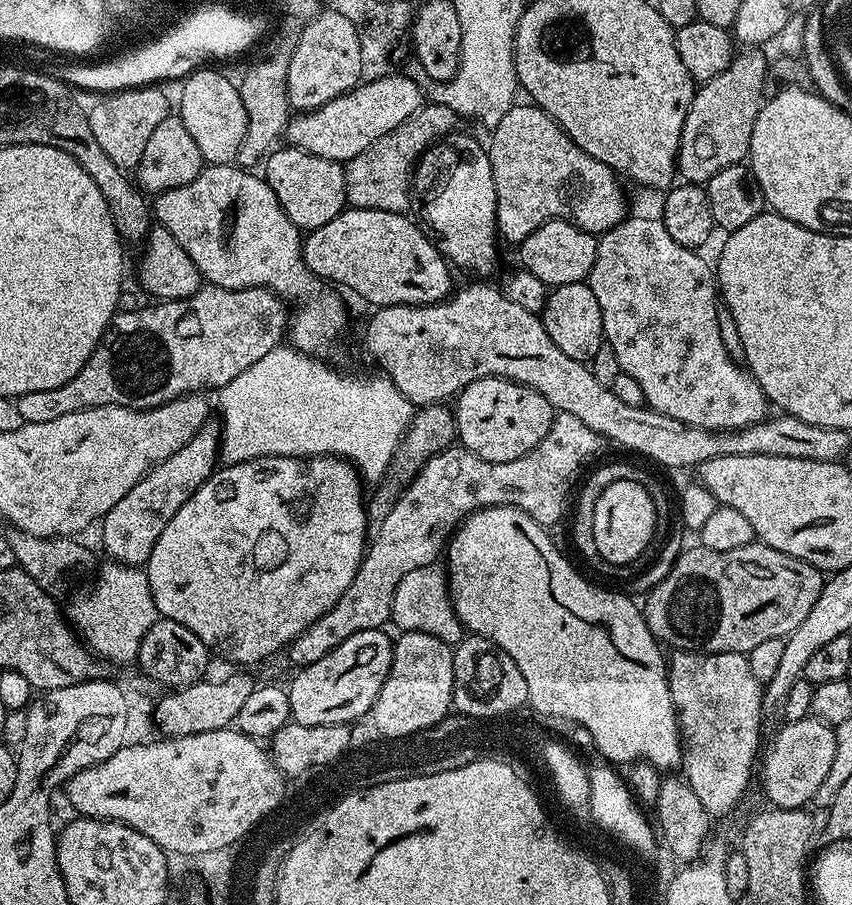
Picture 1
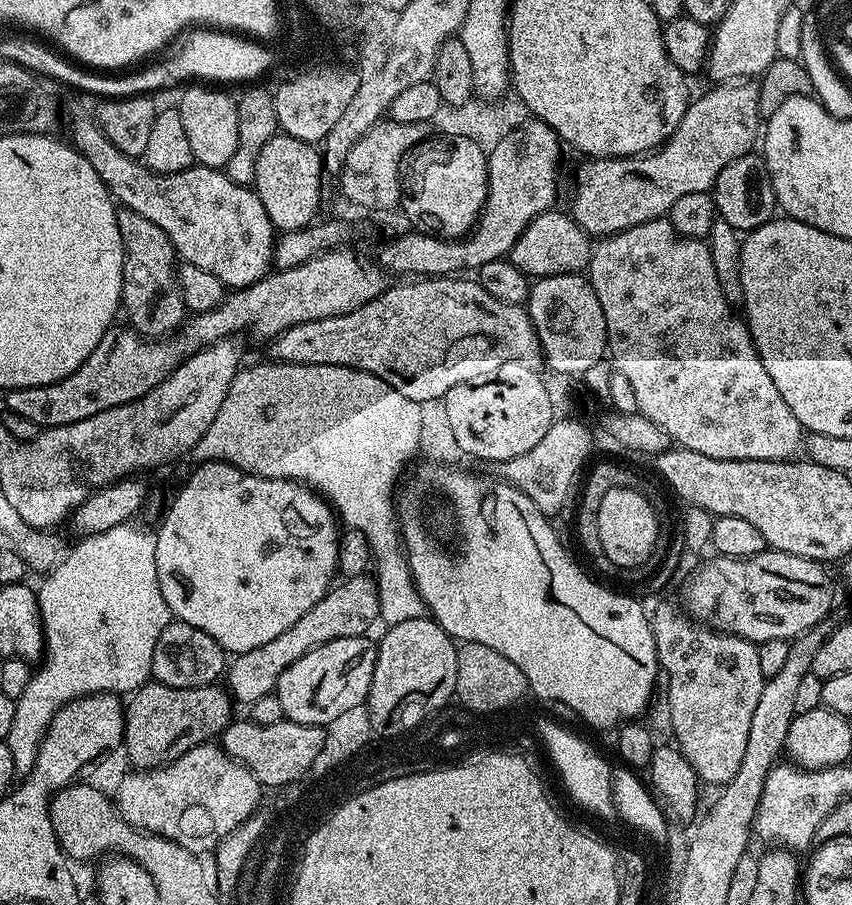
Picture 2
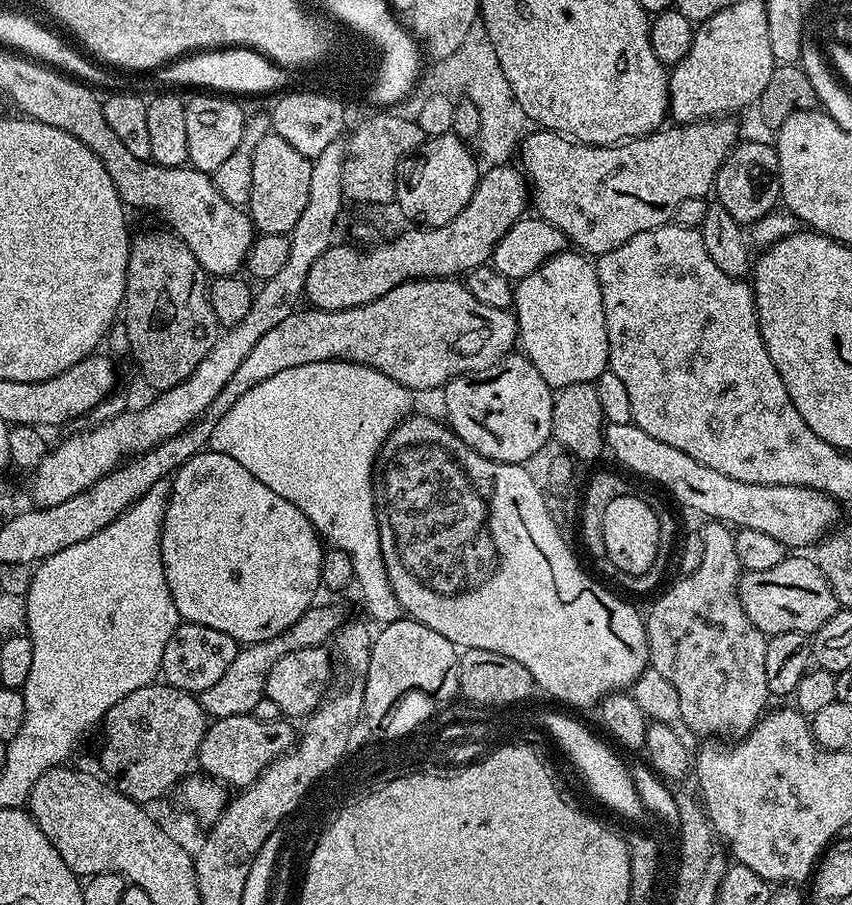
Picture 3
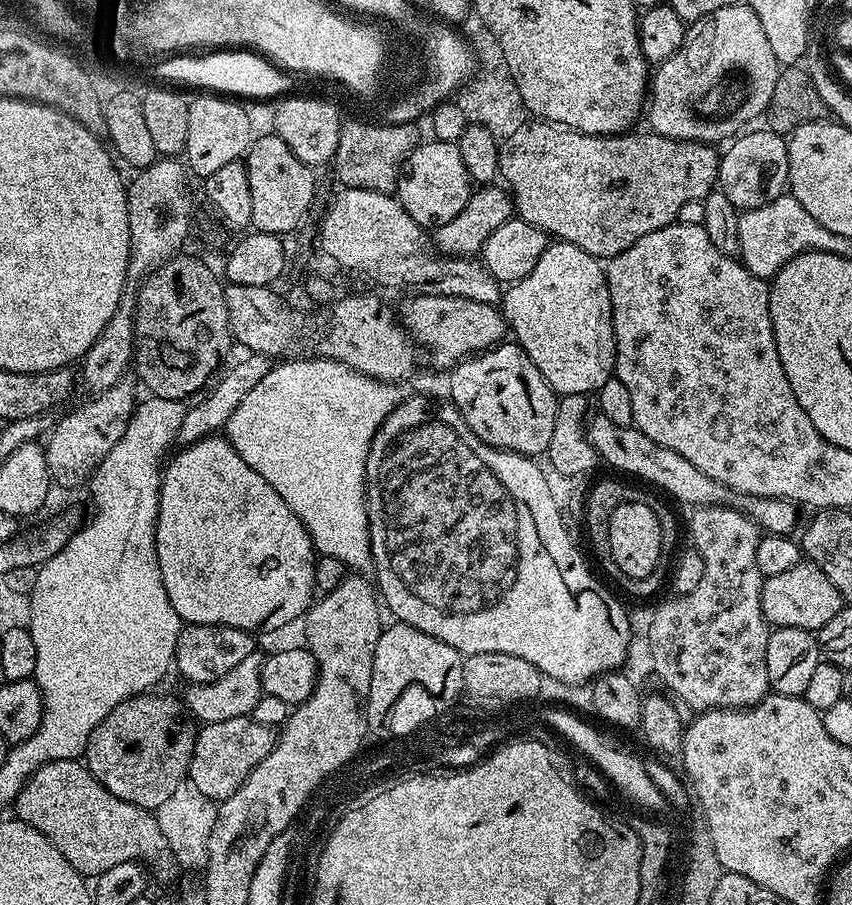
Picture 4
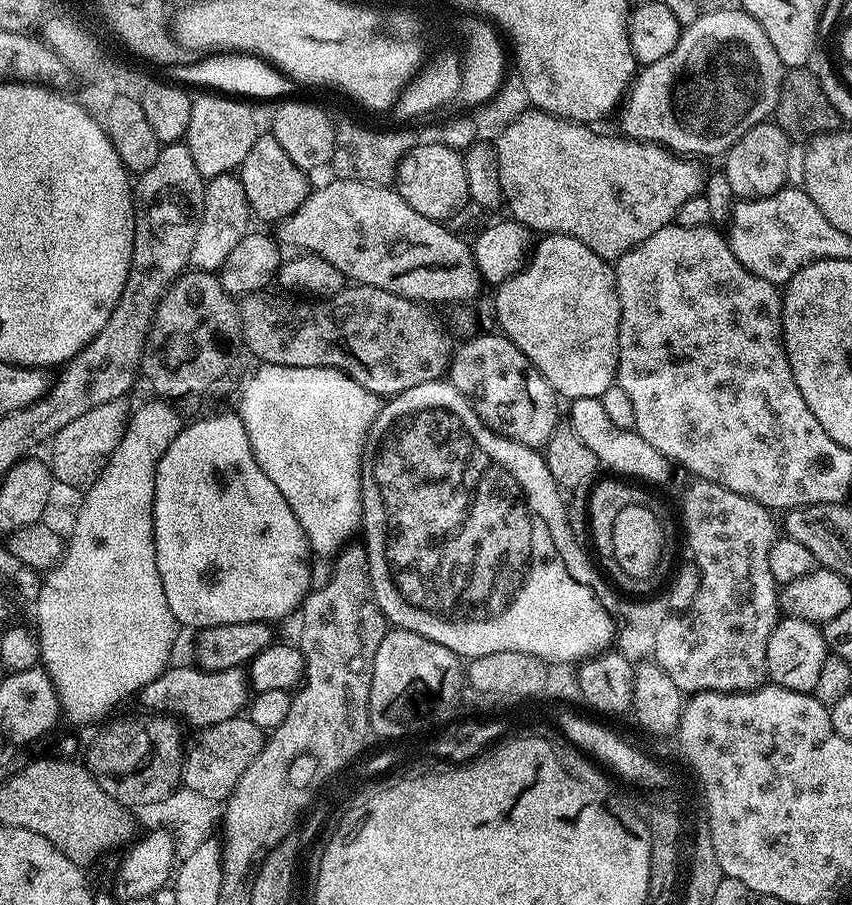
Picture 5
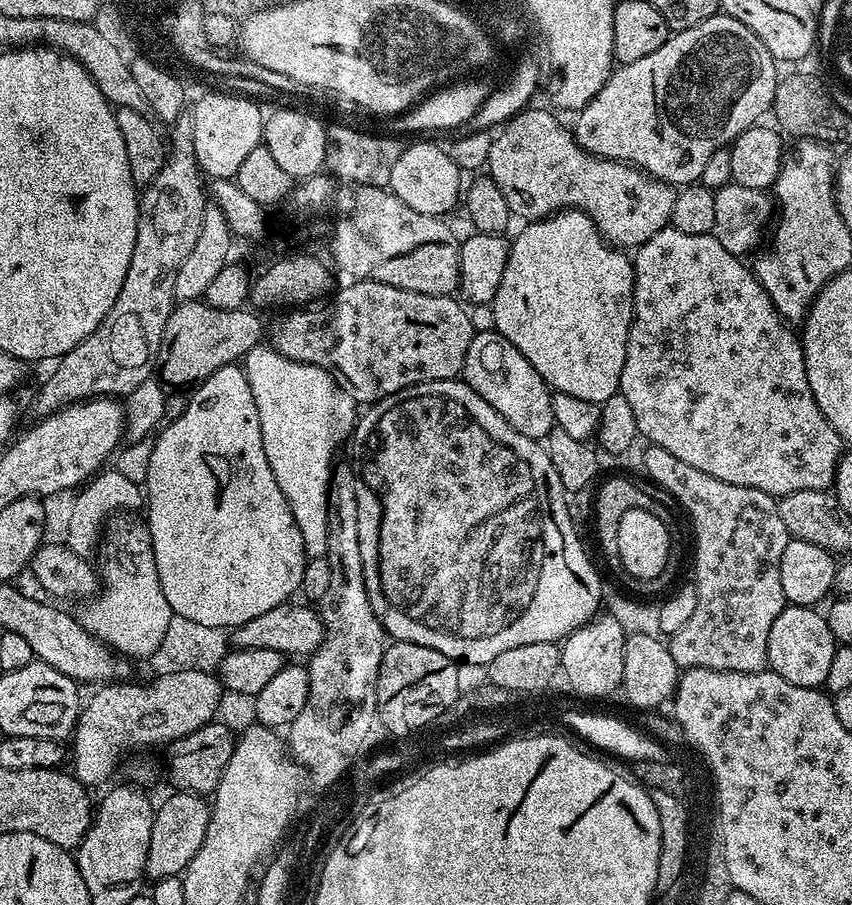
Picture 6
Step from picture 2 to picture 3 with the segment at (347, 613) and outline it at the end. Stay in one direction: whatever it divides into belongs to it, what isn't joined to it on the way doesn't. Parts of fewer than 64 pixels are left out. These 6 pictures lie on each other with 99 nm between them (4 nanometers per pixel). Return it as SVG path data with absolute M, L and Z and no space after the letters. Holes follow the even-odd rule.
M313 603L311 608L304 611L302 618L298 618L298 622L294 622L294 626L290 626L282 634L266 642L241 647L237 651L234 662L230 662L230 666L226 669L226 674L222 674L222 678L218 678L218 682L214 682L210 690L199 693L198 699L205 713L212 718L251 714L254 706L258 706L258 702L265 699L266 678L270 674L270 666L274 666L278 658L286 658L286 654L303 648L318 648L327 645L344 627L346 615L344 616L344 608L340 604L320 603Z

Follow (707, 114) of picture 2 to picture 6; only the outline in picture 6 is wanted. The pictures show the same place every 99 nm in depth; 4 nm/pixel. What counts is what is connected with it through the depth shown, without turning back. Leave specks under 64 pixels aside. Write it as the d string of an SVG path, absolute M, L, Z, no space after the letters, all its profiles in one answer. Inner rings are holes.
M528 106L517 113L493 135L490 158L486 165L487 175L502 190L510 206L512 216L525 216L525 221L543 220L561 210L577 208L594 222L601 237L621 250L635 250L645 244L654 234L669 227L677 189L673 185L656 180L647 172L624 164L621 160L605 160L587 152L571 131L568 132L544 108Z

